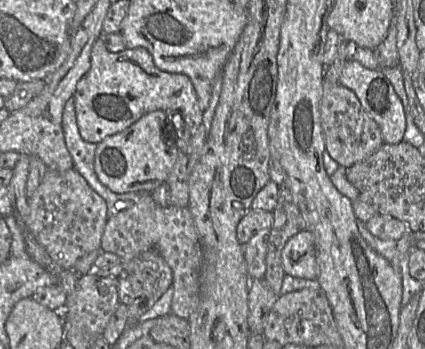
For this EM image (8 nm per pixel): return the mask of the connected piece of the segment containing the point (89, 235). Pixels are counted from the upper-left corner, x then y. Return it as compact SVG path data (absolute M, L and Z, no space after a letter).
M74 168L65 172L47 169L37 190L27 198L27 203L26 228L62 269L74 270L79 258L100 250L108 219L107 204Z

